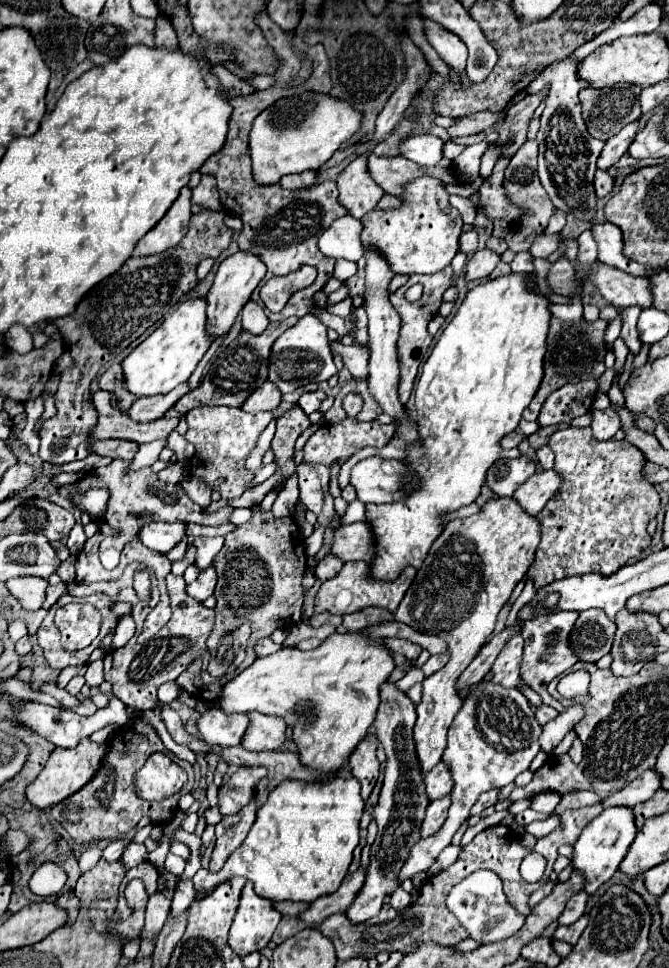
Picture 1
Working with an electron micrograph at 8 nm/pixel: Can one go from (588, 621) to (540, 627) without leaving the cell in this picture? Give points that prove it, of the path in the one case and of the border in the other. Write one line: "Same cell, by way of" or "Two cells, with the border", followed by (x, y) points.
Two cells, with the border (579, 661), (579, 657), (571, 648), (570, 635), (575, 622), (579, 619), (580, 613)

